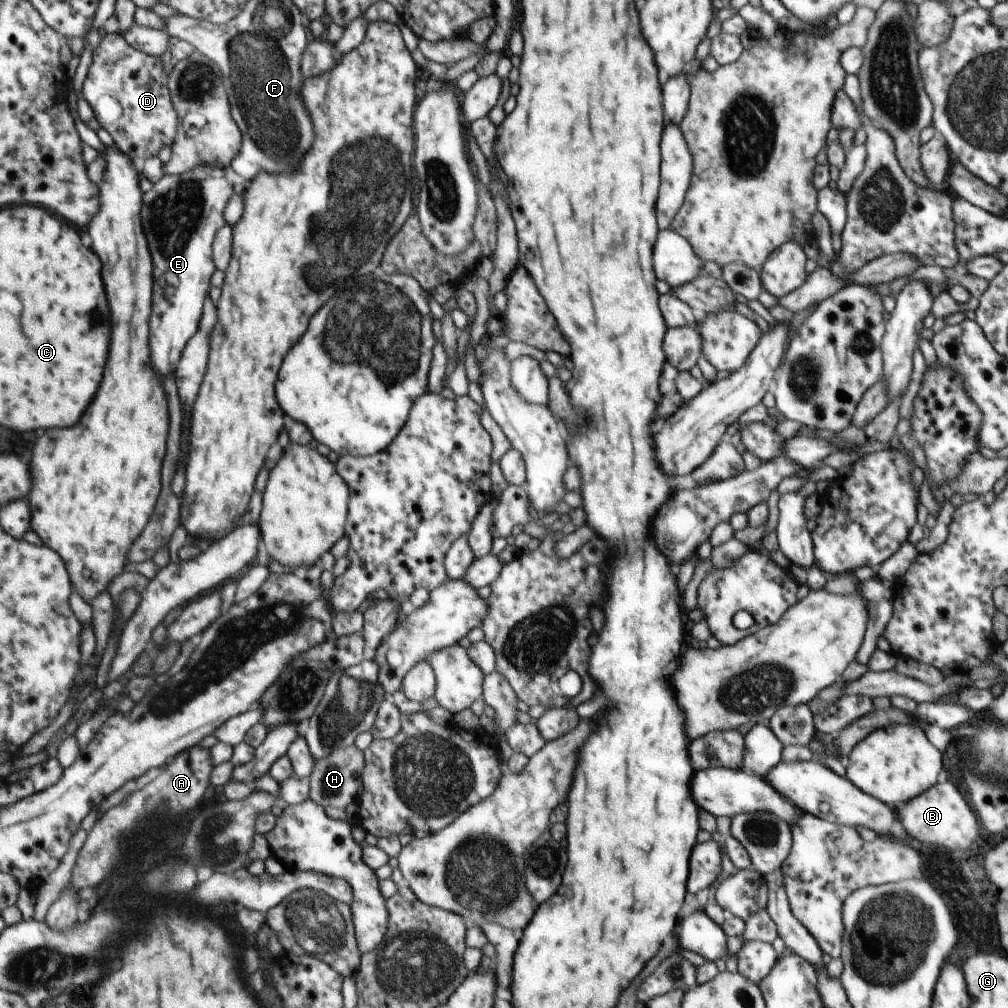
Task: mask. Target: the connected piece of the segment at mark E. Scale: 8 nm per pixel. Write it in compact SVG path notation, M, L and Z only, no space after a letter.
M199 165L185 174L165 174L150 191L144 193L143 228L147 228L147 238L151 240L151 252L155 256L155 312L151 316L151 352L155 370L161 376L175 372L187 342L199 328L205 296L209 294L211 278L218 269L214 261L214 240L218 230L227 225L226 206L233 196L233 184L227 180L221 165Z

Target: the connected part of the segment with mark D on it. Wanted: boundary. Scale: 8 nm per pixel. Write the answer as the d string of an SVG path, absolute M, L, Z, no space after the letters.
M107 33L98 47L93 49L92 63L82 84L82 96L91 106L95 119L113 138L116 146L136 164L139 170L143 162L157 156L163 146L175 144L181 120L170 91L170 74L165 72L161 56L153 56L136 49L123 34Z

